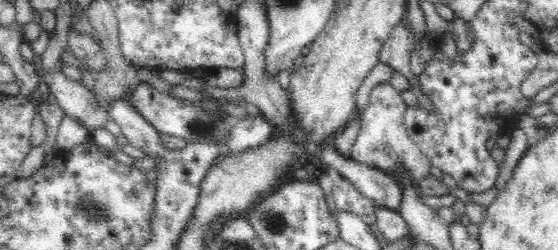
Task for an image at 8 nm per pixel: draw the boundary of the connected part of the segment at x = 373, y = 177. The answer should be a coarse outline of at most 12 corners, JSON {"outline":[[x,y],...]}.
{"outline":[[315,148],[329,167],[378,208],[399,212],[402,189],[394,176]]}

